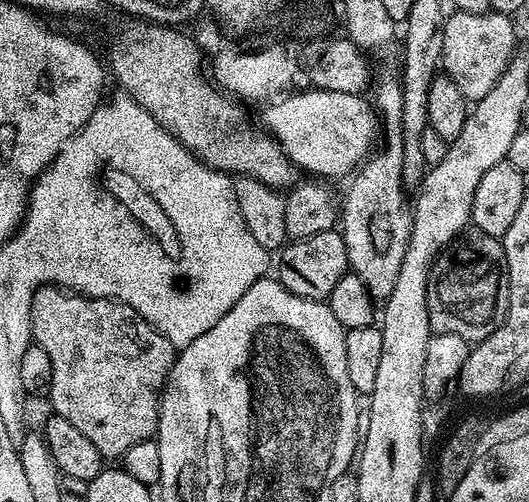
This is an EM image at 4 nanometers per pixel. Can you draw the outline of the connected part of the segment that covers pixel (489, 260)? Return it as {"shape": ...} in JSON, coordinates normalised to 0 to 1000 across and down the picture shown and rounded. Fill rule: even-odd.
{"shape":[[[888,456],[854,484],[853,496],[834,500],[807,566],[807,622],[819,665],[858,665],[890,685],[905,683],[951,645],[960,604],[962,560],[949,476]]]}

